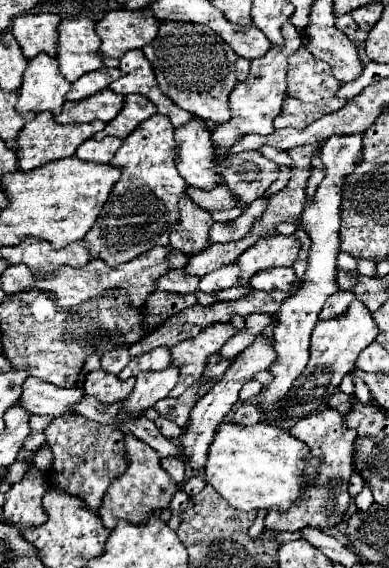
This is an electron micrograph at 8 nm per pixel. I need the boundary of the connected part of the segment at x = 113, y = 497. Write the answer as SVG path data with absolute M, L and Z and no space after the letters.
M132 434L124 436L124 446L126 446L126 470L118 478L114 478L114 482L108 486L102 498L102 504L98 508L98 516L108 530L116 526L118 518L124 518L130 522L134 520L136 524L142 524L148 512L166 508L170 504L172 494L178 490L178 486L174 486L168 474L162 470L156 450L152 450L148 444L144 444Z

